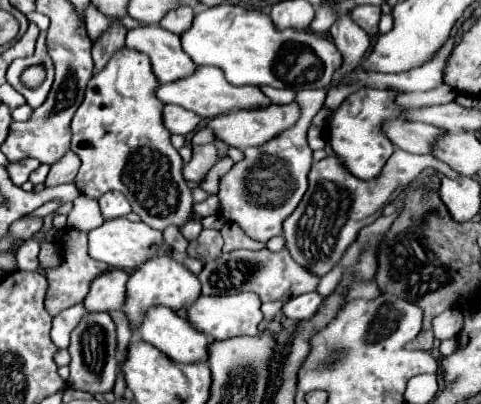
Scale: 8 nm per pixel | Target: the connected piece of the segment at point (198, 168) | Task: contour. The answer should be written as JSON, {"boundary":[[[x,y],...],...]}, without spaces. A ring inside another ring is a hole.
{"boundary":[[[204,144],[204,146],[194,146],[192,148],[192,160],[184,166],[184,178],[188,182],[200,182],[206,178],[210,168],[220,160],[220,154],[214,144]]]}

